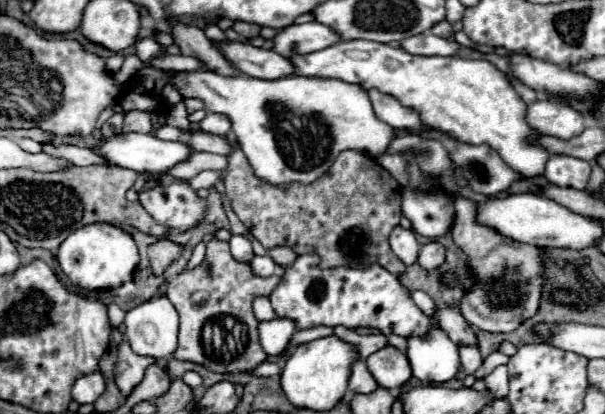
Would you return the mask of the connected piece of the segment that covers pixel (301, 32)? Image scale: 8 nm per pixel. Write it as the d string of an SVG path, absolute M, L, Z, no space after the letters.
M304 23L304 25L290 25L274 37L274 51L282 57L290 55L290 51L298 51L302 55L314 53L334 43L342 41L342 37L328 25L322 23Z

